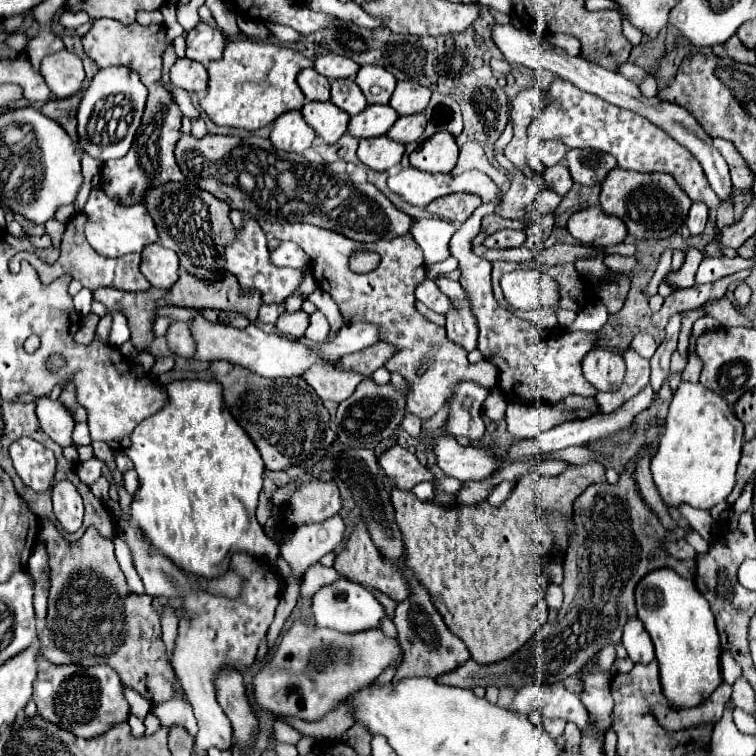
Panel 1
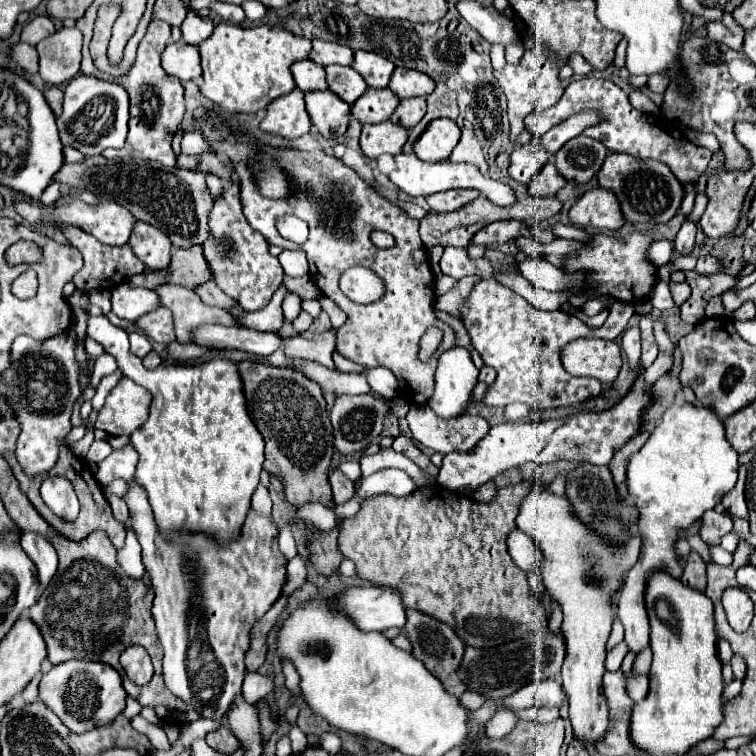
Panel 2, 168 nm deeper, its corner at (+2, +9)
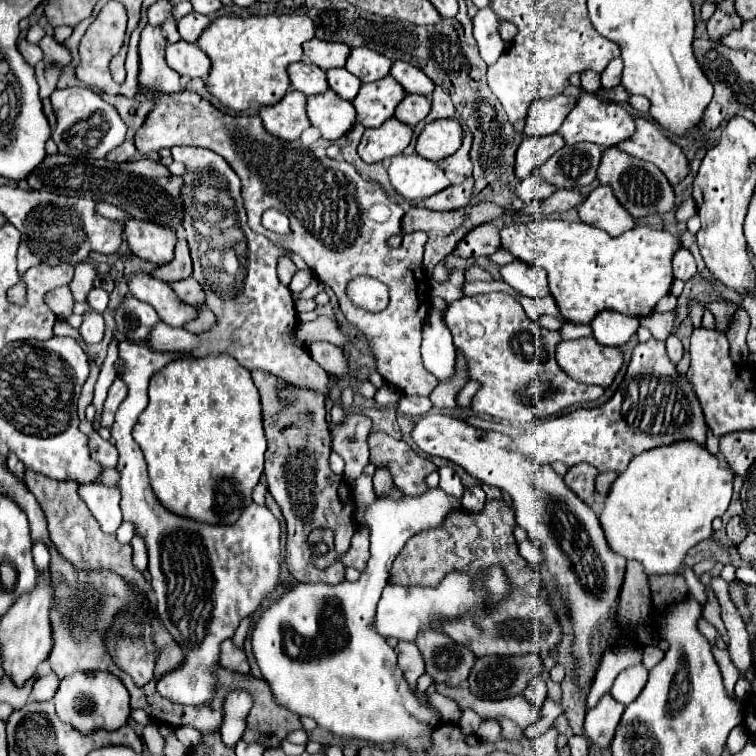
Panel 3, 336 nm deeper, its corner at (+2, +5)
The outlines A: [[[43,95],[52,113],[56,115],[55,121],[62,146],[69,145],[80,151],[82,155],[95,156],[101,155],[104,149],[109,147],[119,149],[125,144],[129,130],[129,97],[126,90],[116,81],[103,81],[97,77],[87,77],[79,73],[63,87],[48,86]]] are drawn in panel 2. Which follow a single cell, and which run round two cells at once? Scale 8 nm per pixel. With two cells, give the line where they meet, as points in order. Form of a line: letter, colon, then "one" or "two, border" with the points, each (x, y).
A: two, border (62, 87), (62, 111), (56, 115)

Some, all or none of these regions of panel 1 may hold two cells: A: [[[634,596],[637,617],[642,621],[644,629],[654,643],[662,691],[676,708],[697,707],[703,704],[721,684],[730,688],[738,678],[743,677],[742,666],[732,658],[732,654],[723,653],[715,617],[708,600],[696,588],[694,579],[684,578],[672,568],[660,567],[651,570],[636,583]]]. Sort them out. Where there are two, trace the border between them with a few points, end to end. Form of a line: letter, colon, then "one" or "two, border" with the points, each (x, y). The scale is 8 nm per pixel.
A: two, border (722, 652), (719, 657), (719, 668), (723, 683)

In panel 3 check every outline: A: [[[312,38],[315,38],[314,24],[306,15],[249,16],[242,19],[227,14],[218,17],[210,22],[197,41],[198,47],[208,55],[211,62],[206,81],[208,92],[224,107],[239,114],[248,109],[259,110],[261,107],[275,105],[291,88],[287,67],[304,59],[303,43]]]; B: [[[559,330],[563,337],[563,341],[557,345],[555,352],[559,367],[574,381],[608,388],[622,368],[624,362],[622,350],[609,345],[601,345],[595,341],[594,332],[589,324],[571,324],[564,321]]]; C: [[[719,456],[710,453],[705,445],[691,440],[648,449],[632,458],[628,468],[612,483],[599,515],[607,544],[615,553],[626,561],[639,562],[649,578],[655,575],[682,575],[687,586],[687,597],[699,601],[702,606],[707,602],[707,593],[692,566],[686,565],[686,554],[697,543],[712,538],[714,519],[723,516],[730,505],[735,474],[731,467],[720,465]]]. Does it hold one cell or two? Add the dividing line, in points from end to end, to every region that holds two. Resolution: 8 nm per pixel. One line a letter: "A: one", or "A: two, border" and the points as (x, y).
A: one
B: two, border (592, 337), (577, 338), (563, 340)
C: one

